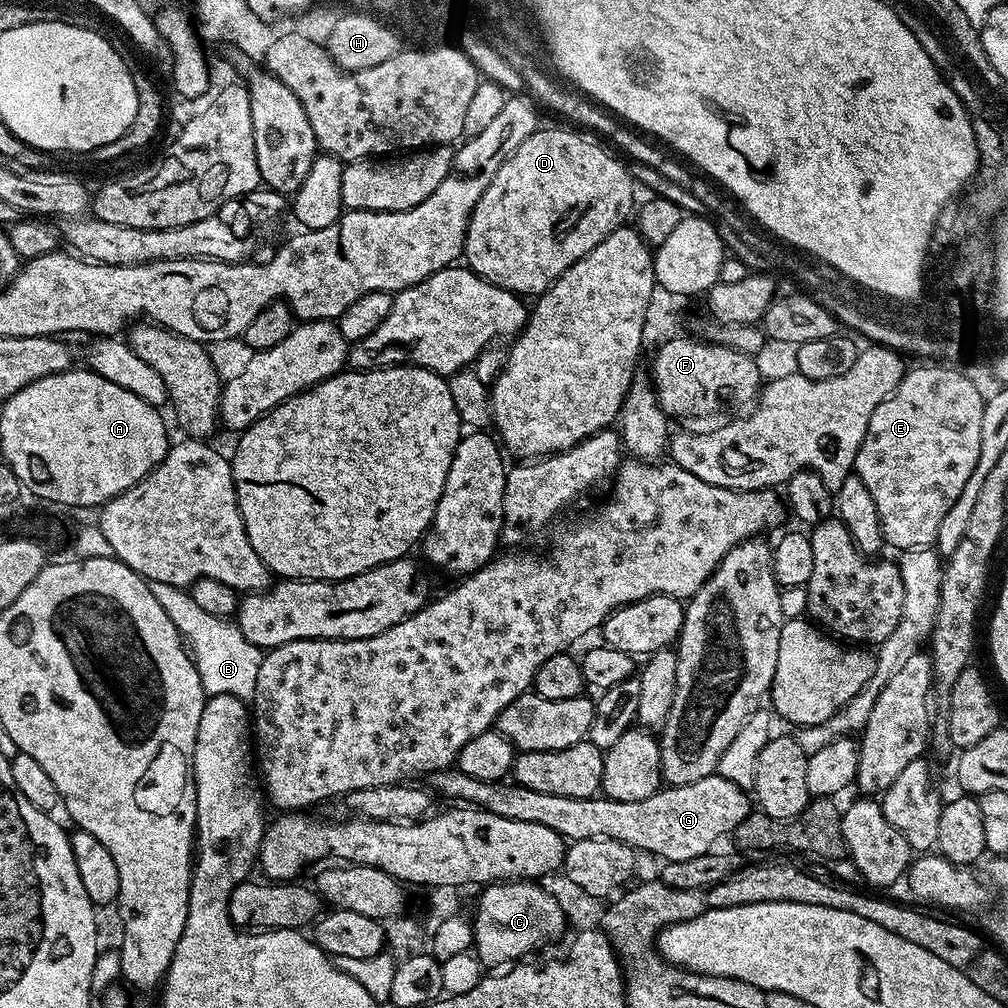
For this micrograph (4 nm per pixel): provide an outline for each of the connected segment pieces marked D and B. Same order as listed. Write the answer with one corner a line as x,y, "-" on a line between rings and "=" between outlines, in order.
541,127
494,174
494,182
486,186
486,194
478,198
464,239
463,263
477,272
483,280
505,288
521,298
538,298
574,262
581,260
598,242
602,242
624,220
633,215
632,188
634,181
624,164
611,156
591,131
=
148,581
150,594
170,614
170,622
180,631
181,637
190,649
192,661
196,664
198,678
208,696
230,694
234,698
248,702
254,694
258,678
258,666
262,666
264,652
254,646
242,634
240,627
231,619
209,614
194,603
191,591
187,588
170,586
166,582

